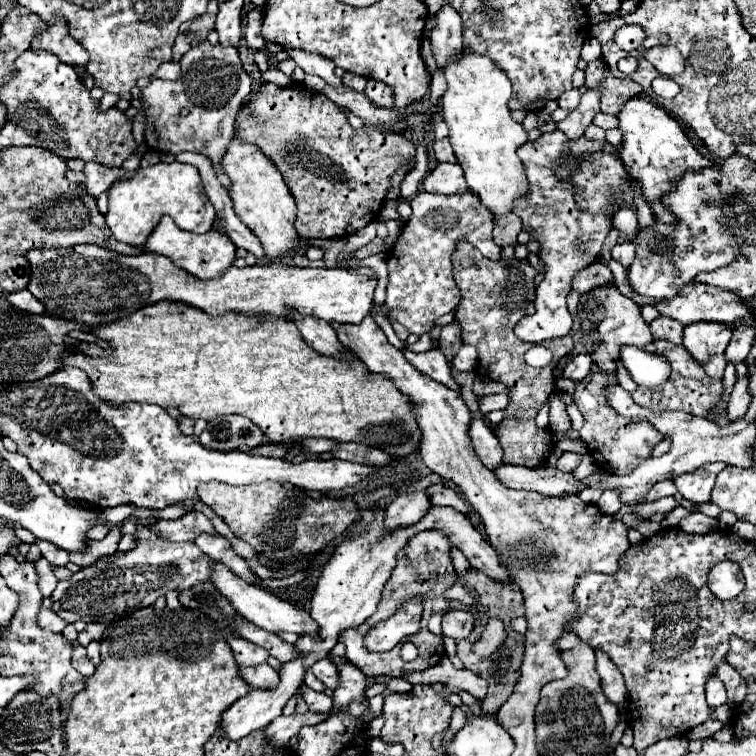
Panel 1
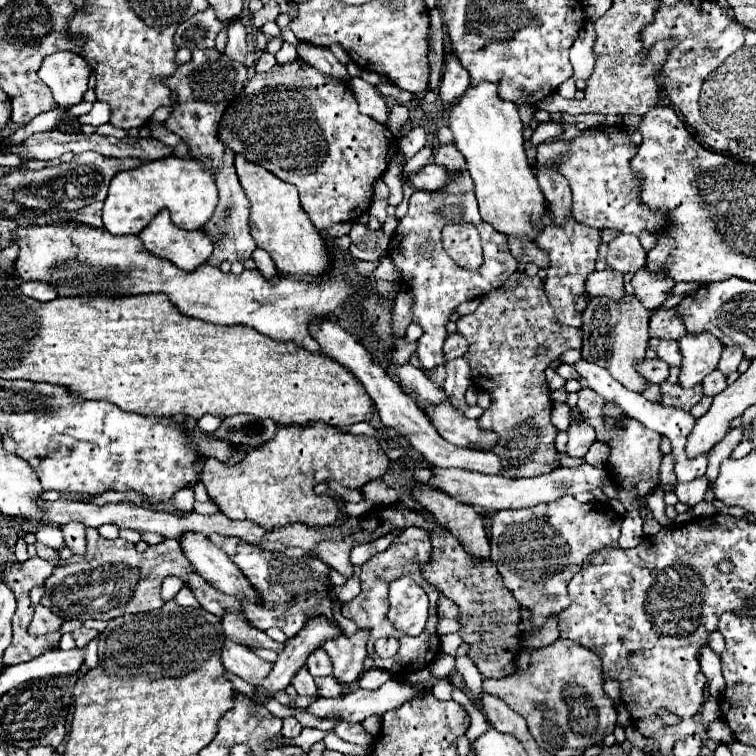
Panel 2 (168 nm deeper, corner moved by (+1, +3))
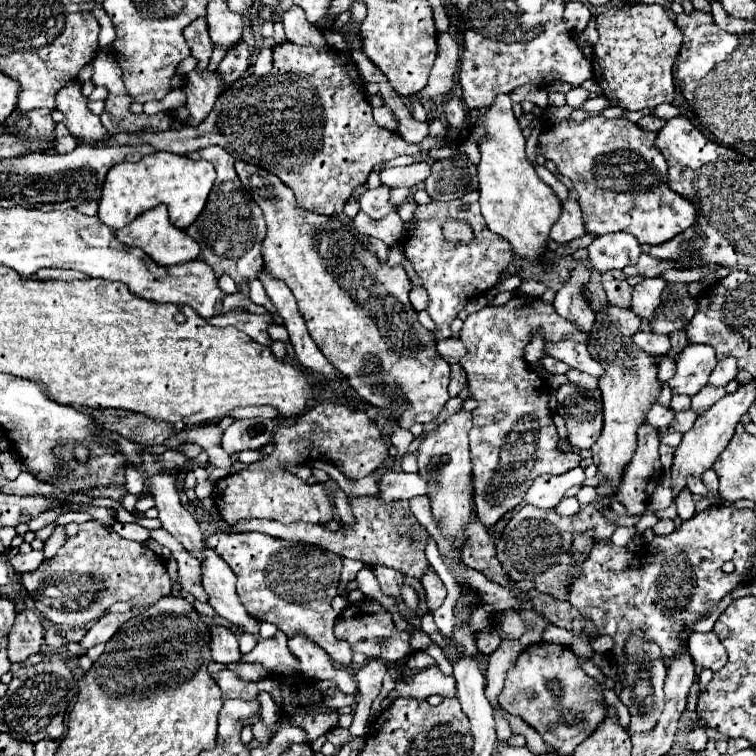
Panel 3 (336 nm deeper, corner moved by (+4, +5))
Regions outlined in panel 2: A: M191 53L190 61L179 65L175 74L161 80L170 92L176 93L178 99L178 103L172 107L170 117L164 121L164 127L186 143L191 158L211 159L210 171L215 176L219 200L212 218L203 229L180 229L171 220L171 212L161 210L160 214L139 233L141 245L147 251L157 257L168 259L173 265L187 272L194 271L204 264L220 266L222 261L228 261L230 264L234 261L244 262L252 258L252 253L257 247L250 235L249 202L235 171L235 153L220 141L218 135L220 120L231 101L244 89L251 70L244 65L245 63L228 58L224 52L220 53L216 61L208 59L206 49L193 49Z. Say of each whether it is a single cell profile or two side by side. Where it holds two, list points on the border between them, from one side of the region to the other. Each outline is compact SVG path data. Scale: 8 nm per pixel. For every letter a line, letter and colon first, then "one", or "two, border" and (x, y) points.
A: two, border (203, 229), (213, 244), (213, 251), (207, 258), (207, 263)

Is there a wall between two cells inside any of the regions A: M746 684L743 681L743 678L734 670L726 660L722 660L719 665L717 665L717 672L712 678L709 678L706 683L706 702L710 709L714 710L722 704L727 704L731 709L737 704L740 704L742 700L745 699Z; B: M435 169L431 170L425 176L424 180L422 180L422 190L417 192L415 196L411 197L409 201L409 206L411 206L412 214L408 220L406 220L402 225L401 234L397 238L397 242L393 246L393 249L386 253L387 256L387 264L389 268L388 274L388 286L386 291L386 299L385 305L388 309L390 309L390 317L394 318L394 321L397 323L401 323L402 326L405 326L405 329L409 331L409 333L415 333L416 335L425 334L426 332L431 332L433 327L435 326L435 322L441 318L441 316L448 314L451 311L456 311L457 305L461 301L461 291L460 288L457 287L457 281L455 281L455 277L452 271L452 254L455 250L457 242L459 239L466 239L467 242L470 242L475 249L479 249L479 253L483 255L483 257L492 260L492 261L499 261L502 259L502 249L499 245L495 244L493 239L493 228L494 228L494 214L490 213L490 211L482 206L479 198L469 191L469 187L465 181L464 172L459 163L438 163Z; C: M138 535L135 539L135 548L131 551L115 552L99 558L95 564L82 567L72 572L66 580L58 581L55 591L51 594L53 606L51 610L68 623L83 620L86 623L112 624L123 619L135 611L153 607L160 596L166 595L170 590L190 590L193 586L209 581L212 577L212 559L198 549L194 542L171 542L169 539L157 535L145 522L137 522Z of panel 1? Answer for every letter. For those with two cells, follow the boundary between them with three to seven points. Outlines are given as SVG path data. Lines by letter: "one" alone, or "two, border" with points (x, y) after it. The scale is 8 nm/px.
A: two, border (716, 674), (724, 685), (727, 697), (726, 703)
B: two, border (421, 190), (443, 194), (470, 191)
C: one

